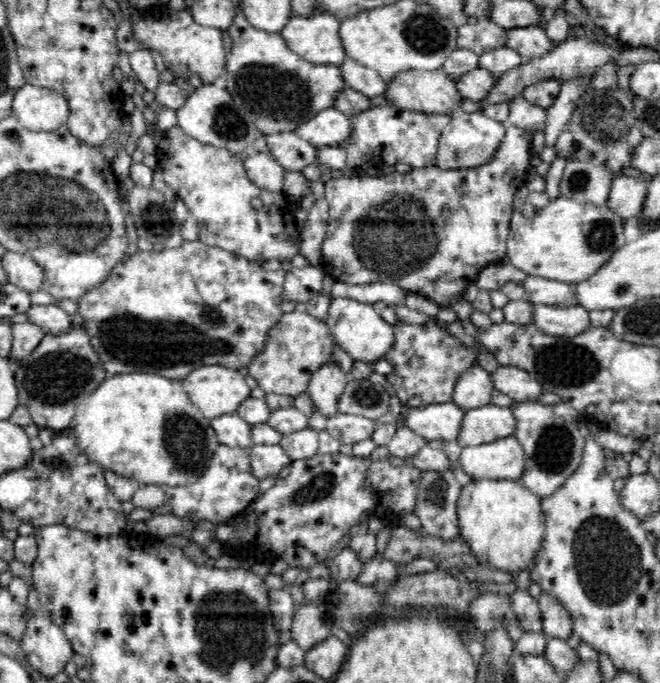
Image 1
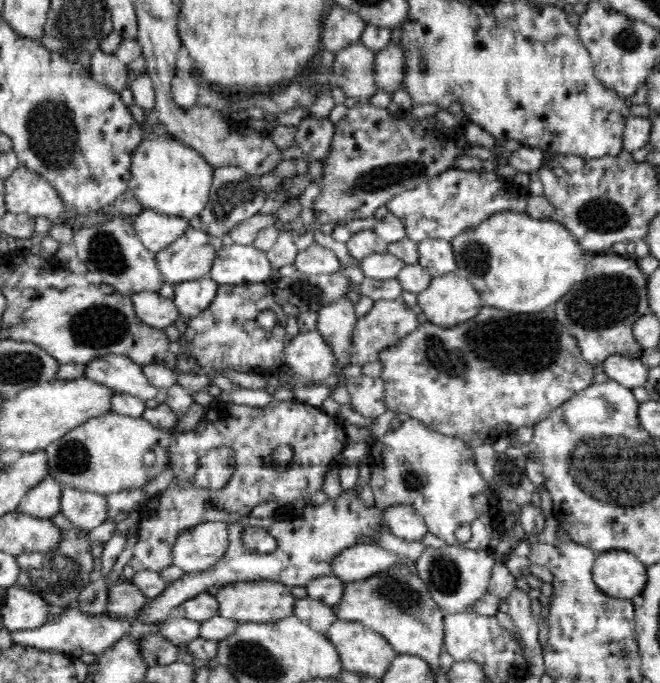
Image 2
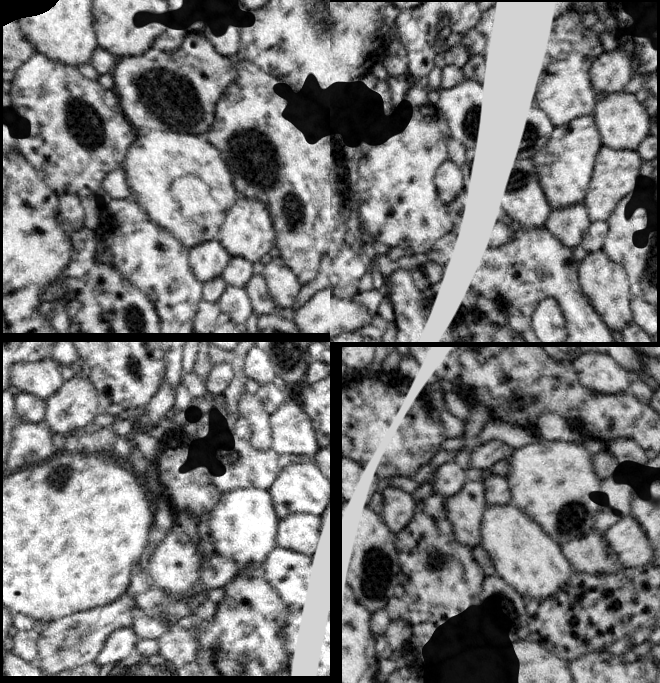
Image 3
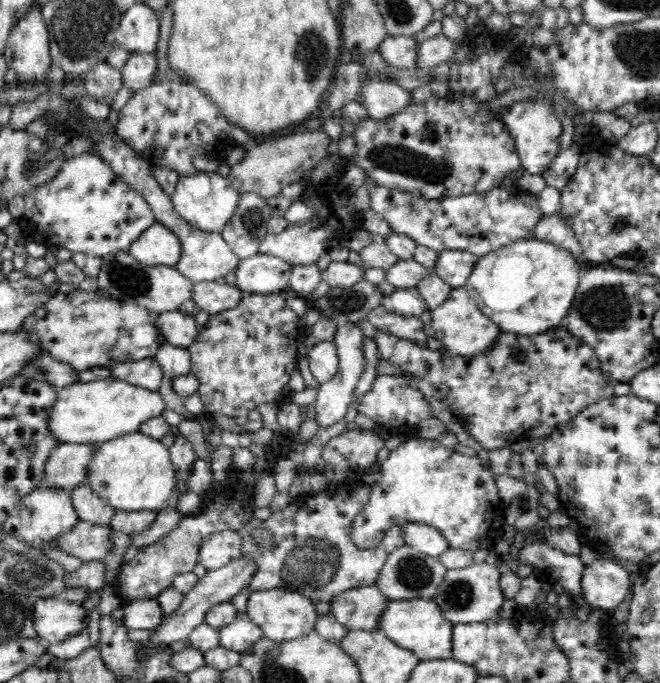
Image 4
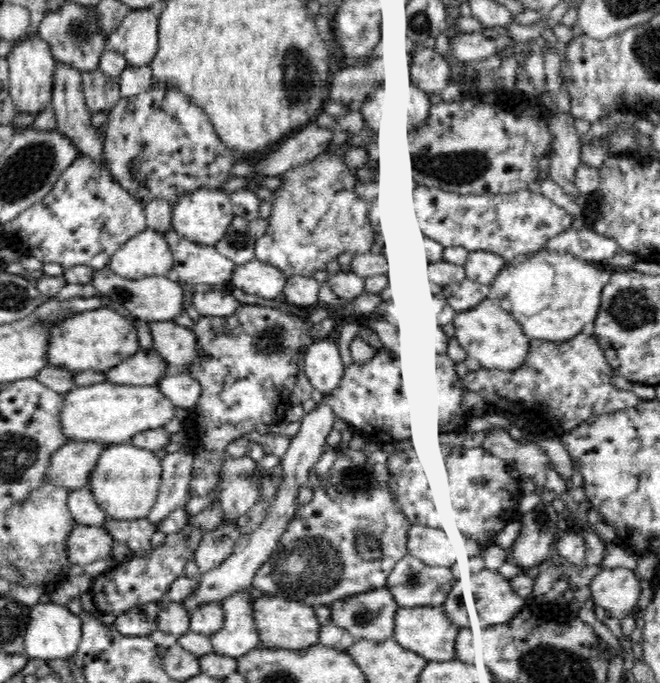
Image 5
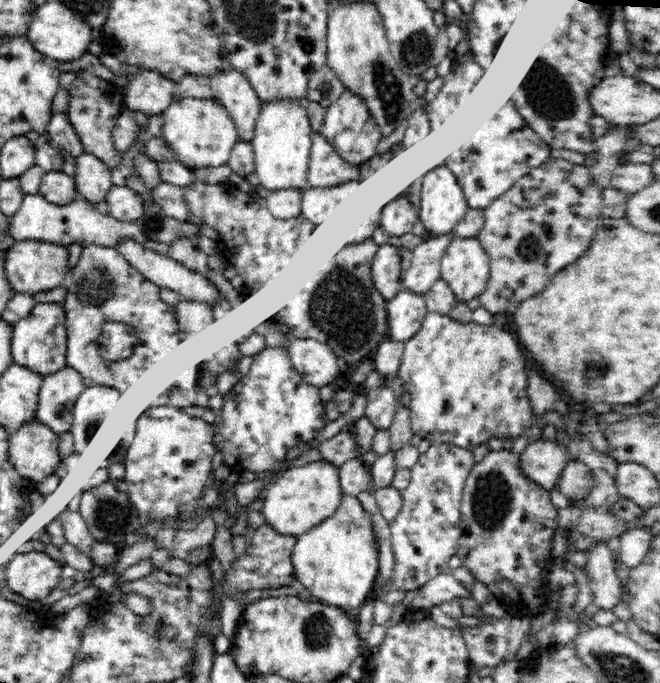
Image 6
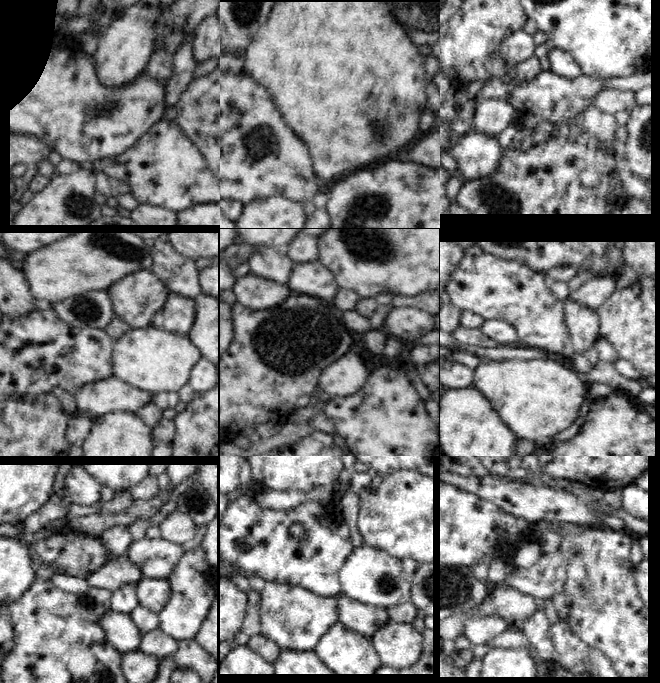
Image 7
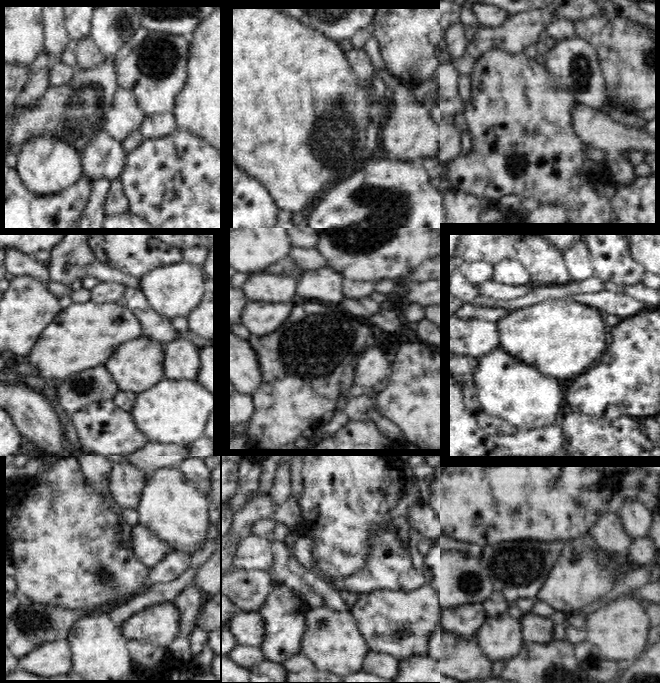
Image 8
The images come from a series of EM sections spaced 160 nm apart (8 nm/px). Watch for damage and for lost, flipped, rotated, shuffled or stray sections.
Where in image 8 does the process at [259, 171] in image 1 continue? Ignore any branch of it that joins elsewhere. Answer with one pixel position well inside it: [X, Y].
[451, 580]

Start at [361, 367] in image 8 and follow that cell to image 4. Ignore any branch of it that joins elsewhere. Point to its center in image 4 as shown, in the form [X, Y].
[323, 359]

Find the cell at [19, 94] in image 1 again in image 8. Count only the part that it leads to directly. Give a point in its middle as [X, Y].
[621, 631]

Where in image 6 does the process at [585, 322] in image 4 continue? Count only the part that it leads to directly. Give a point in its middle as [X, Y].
[310, 643]

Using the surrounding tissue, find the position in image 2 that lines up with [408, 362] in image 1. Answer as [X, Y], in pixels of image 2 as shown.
[252, 322]

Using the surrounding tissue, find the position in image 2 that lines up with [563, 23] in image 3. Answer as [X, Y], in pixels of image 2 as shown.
[542, 668]

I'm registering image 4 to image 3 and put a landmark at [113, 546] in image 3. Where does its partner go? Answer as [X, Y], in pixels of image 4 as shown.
[223, 61]

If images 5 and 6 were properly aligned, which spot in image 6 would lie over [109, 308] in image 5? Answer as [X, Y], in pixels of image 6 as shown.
[387, 139]

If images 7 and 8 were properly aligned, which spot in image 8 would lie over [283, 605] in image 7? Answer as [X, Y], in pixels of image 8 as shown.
[374, 612]

